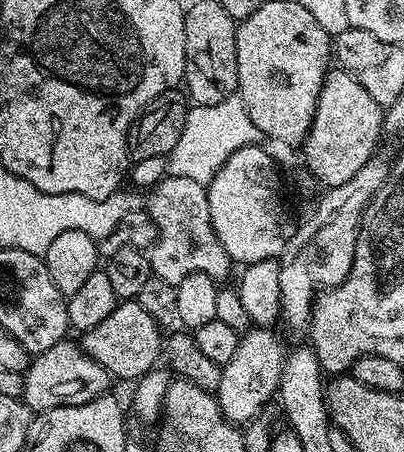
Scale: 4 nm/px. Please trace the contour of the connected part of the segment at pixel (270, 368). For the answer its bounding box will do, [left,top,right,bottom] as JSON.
[216,328,288,424]

